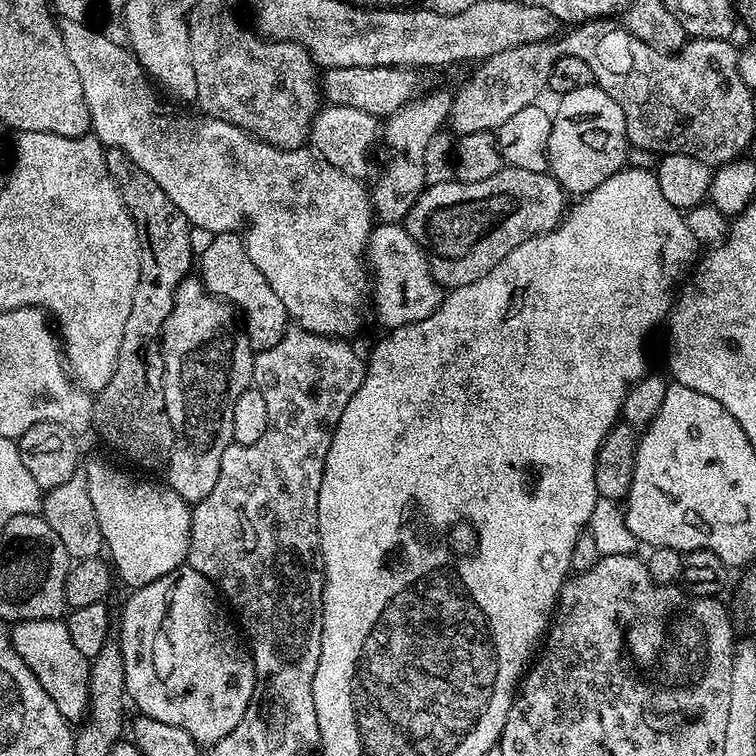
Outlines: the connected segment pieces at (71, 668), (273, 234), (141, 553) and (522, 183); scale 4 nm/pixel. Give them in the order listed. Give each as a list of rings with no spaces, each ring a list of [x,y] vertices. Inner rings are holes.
[[[63,619],[58,620],[22,620],[13,623],[10,639],[18,658],[38,678],[42,690],[50,694],[58,714],[69,722],[83,721],[88,710],[88,666],[89,657],[82,655],[70,639],[70,630]]]
[[[61,19],[59,26],[62,42],[66,46],[66,54],[70,57],[74,70],[78,70],[78,82],[82,82],[82,94],[86,98],[86,106],[90,110],[92,118],[91,131],[105,149],[117,148],[122,150],[122,154],[128,157],[129,162],[135,168],[150,174],[150,178],[154,178],[154,182],[158,182],[158,186],[162,186],[166,198],[170,198],[170,202],[174,202],[174,206],[178,206],[178,210],[182,210],[182,214],[193,229],[199,230],[201,228],[202,231],[208,232],[207,234],[239,232],[240,237],[244,240],[246,250],[250,254],[250,262],[254,262],[254,266],[258,266],[258,270],[262,270],[262,278],[266,278],[266,282],[270,282],[270,290],[274,290],[274,294],[278,294],[278,298],[282,298],[282,306],[286,306],[289,317],[299,327],[305,328],[316,336],[352,338],[352,335],[364,324],[364,304],[366,308],[366,293],[370,288],[370,272],[366,267],[365,256],[368,239],[374,227],[374,213],[369,189],[363,188],[365,185],[361,181],[353,180],[352,177],[342,174],[342,170],[330,166],[324,160],[317,159],[311,151],[304,148],[295,148],[283,152],[280,148],[270,146],[264,140],[257,140],[255,136],[230,122],[222,122],[203,114],[175,116],[174,113],[167,112],[160,105],[161,97],[158,95],[148,73],[144,71],[143,66],[125,45],[110,42],[110,38],[105,36],[103,31],[96,29],[95,32],[94,29],[87,28],[89,25],[82,20]]]
[[[100,460],[87,465],[83,471],[86,474],[86,486],[90,486],[90,502],[94,502],[94,514],[98,516],[98,526],[102,530],[106,556],[119,583],[121,580],[129,584],[129,589],[135,590],[162,578],[162,574],[170,574],[170,570],[181,567],[187,561],[188,547],[192,541],[192,508],[188,501],[163,483],[143,484],[130,473],[112,464],[103,464]]]
[[[501,167],[498,174],[484,179],[482,182],[466,182],[450,179],[441,184],[432,182],[414,202],[402,223],[404,229],[420,243],[424,256],[436,281],[445,289],[461,288],[470,282],[478,282],[510,250],[522,246],[531,236],[539,236],[542,232],[551,232],[564,218],[566,211],[566,193],[560,184],[548,172],[534,170],[518,170],[517,168]]]

